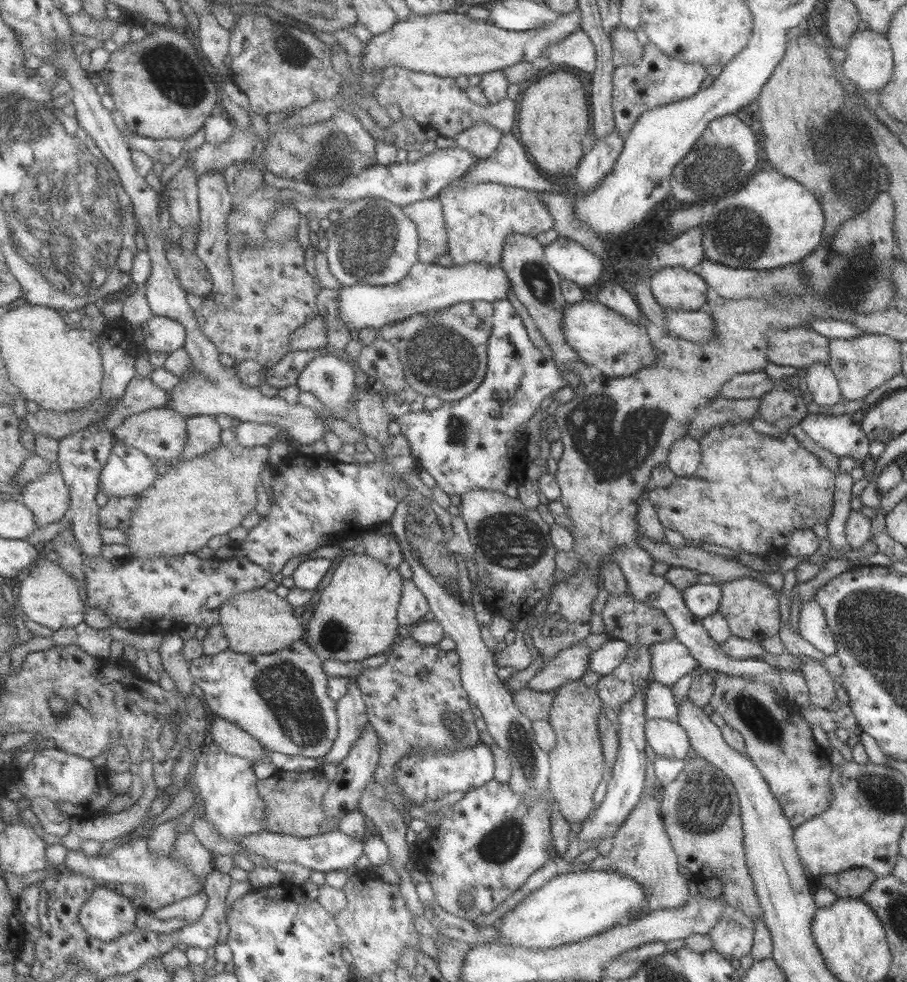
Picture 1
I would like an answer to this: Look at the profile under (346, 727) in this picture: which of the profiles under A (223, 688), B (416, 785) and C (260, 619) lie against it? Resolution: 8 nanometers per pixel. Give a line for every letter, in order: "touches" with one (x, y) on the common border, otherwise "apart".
A: touches (337, 732)
B: apart
C: apart

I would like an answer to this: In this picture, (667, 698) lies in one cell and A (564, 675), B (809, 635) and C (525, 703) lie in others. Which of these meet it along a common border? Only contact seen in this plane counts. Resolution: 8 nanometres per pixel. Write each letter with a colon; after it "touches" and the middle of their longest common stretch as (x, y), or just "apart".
A: apart
B: apart
C: apart

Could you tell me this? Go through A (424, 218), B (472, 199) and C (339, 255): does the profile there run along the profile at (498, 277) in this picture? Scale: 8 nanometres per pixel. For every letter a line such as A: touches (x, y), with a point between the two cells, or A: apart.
A: touches (425, 263)
B: touches (477, 263)
C: touches (380, 285)

